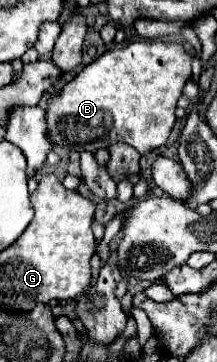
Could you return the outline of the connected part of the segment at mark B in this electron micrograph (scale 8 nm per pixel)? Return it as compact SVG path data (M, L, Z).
M135 41L127 47L115 47L107 53L103 53L101 57L97 57L93 63L89 63L75 79L71 79L59 93L51 93L47 97L47 137L53 145L61 145L67 147L69 151L89 151L89 153L97 153L99 149L105 149L117 141L123 141L131 147L135 147L141 155L147 153L151 147L163 147L165 141L169 139L169 133L173 129L175 123L175 107L177 107L177 99L183 93L183 85L185 81L191 77L191 55L183 49L183 45L179 43L163 43L163 41L153 41L153 43L145 43L145 41Z

